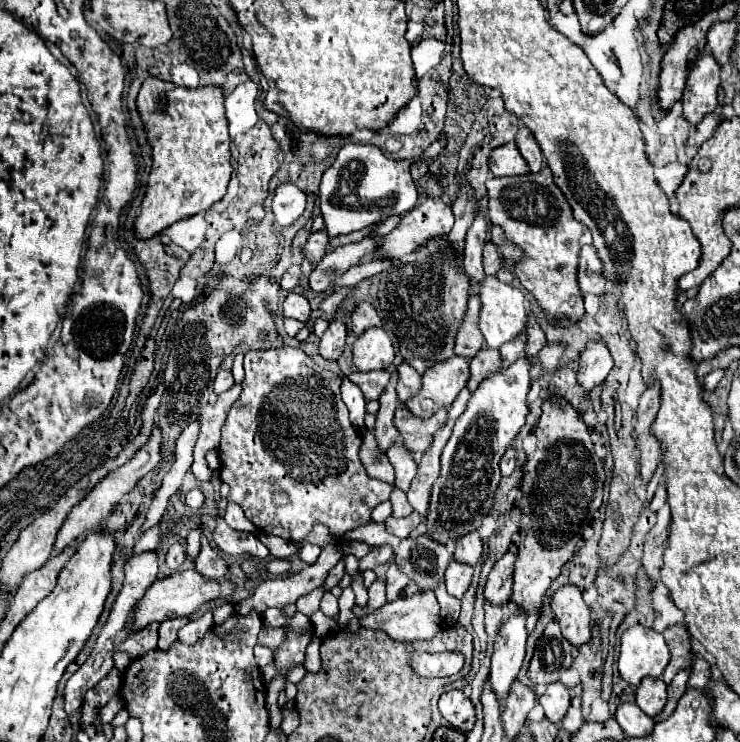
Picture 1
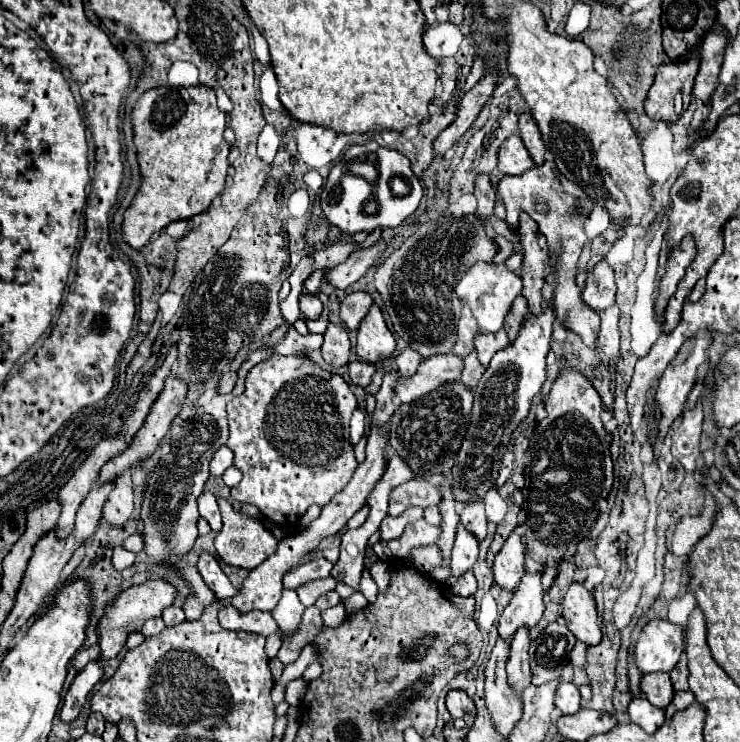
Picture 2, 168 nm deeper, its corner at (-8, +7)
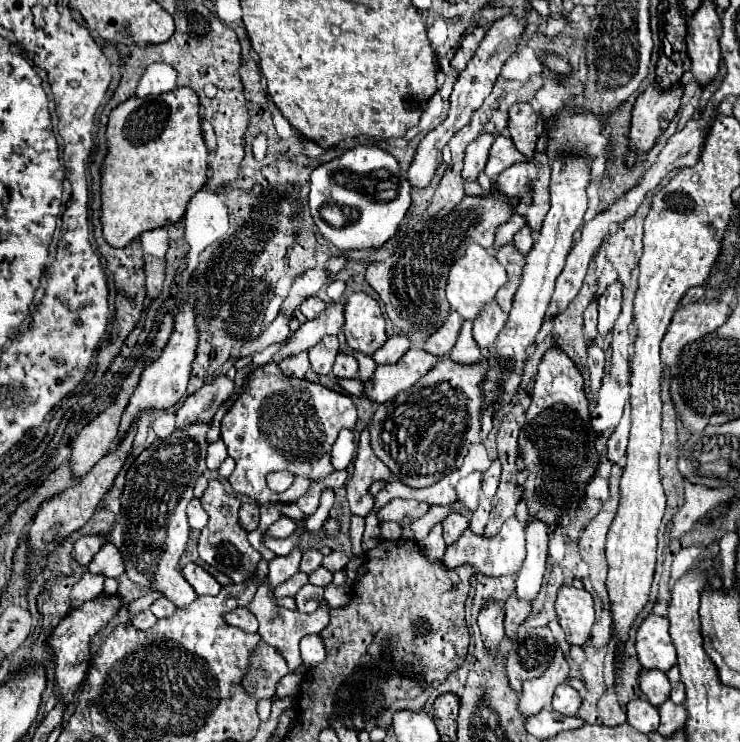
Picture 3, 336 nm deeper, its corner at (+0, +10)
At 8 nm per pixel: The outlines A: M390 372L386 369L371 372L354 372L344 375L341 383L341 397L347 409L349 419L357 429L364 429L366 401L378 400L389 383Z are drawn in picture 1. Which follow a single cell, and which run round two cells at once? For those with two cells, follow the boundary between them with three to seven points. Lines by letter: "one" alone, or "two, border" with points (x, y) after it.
A: two, border (349, 375), (348, 377), (359, 388), (366, 400)

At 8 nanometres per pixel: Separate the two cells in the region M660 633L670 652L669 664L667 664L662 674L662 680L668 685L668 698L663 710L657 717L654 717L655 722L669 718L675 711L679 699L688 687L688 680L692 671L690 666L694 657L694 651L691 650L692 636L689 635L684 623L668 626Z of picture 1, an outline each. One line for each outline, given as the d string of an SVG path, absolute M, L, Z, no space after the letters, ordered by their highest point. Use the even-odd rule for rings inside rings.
M684 623L668 626L660 633L670 652L669 664L667 664L662 674L662 680L668 685L673 681L673 677L677 673L685 668L690 668L691 663L693 663L694 651L691 650L692 636L689 635Z
M691 667L681 670L676 674L675 677L673 677L673 681L668 684L667 702L665 703L665 707L663 707L663 710L661 710L658 716L654 717L655 722L665 720L666 718L669 718L671 714L673 714L673 711L675 711L675 707L677 707L679 699L681 699L681 696L685 693L685 690L688 687L688 680L691 671Z

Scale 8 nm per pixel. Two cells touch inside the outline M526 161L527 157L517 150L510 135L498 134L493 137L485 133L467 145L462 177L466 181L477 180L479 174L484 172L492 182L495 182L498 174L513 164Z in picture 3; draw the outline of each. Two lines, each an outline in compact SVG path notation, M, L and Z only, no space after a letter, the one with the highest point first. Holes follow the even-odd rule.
M485 133L467 145L462 167L462 177L464 180L477 180L479 174L484 172L487 159L489 159L489 151L494 141L495 137L493 135Z
M498 134L490 148L489 159L487 159L484 173L487 174L492 182L495 182L498 174L501 174L513 164L526 161L527 157L517 150L510 135L503 136L503 134Z

